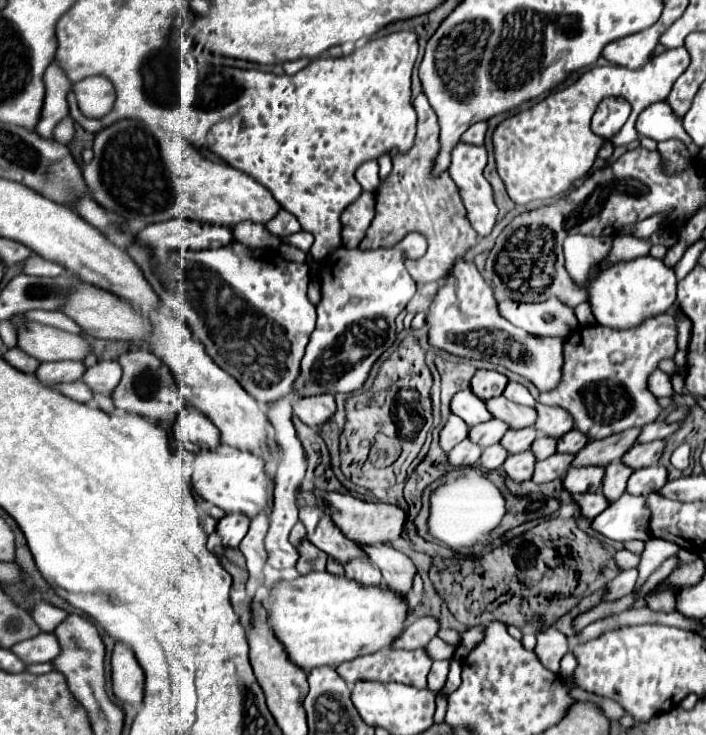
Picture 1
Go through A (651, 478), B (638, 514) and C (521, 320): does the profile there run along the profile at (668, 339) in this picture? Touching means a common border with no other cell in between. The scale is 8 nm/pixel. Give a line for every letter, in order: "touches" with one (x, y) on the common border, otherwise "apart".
A: apart
B: apart
C: touches (571, 332)

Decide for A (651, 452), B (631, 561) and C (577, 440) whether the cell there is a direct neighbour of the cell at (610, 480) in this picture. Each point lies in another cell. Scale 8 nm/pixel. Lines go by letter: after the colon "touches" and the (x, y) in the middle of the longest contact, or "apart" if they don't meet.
A: touches (627, 465)
B: apart
C: apart

